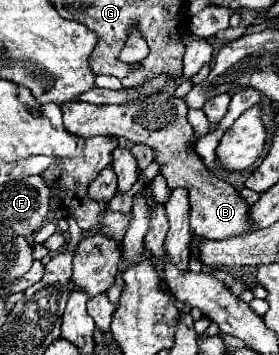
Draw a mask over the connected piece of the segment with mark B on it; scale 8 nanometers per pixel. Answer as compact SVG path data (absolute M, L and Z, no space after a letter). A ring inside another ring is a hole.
M177 82L169 88L151 94L149 98L139 98L129 104L107 104L95 106L85 102L69 102L63 104L63 126L67 126L69 134L91 138L93 130L97 134L111 134L117 138L127 138L131 142L141 142L157 150L157 162L163 164L161 174L167 178L171 190L183 186L189 190L191 200L191 230L203 238L219 240L219 238L233 238L239 234L249 234L251 222L247 222L249 204L245 198L225 180L213 176L203 166L201 158L195 152L187 152L187 142L193 136L193 128L187 122L187 106L183 100L173 96Z

